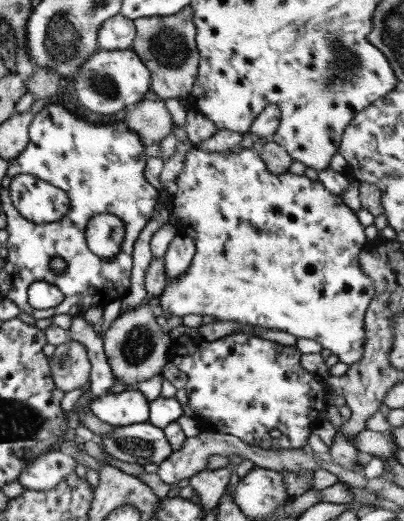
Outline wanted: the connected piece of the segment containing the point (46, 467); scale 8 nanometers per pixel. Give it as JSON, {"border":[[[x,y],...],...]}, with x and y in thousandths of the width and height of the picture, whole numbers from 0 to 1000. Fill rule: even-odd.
{"border":[[[144,860],[129,862],[74,883],[57,906],[47,908],[45,923],[64,940],[129,939],[171,908],[183,906],[188,894],[191,887],[178,875],[149,868]]]}

